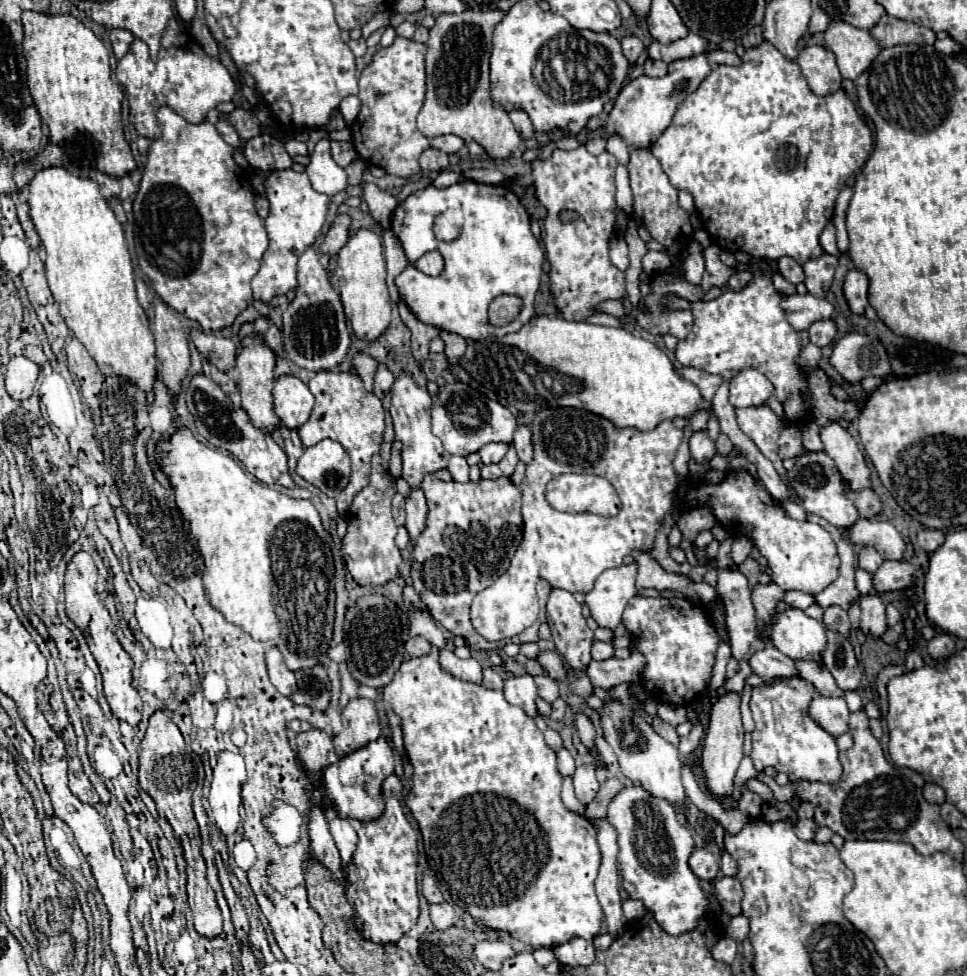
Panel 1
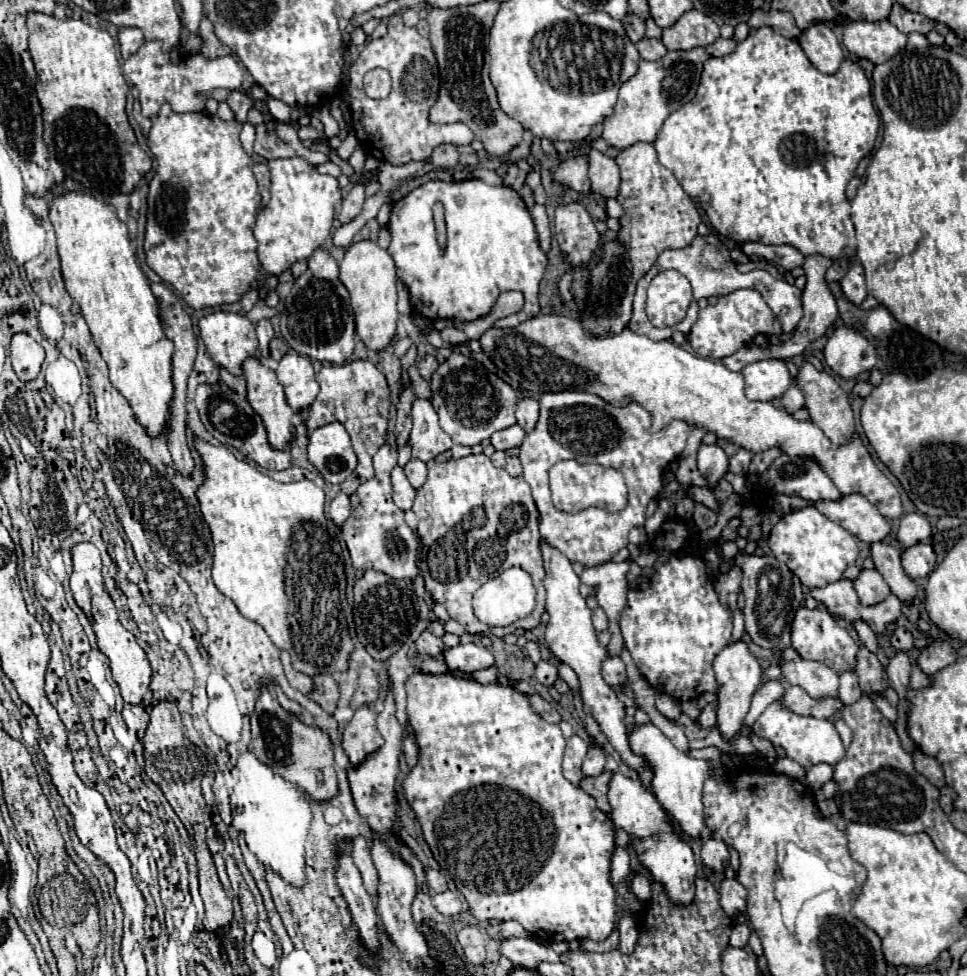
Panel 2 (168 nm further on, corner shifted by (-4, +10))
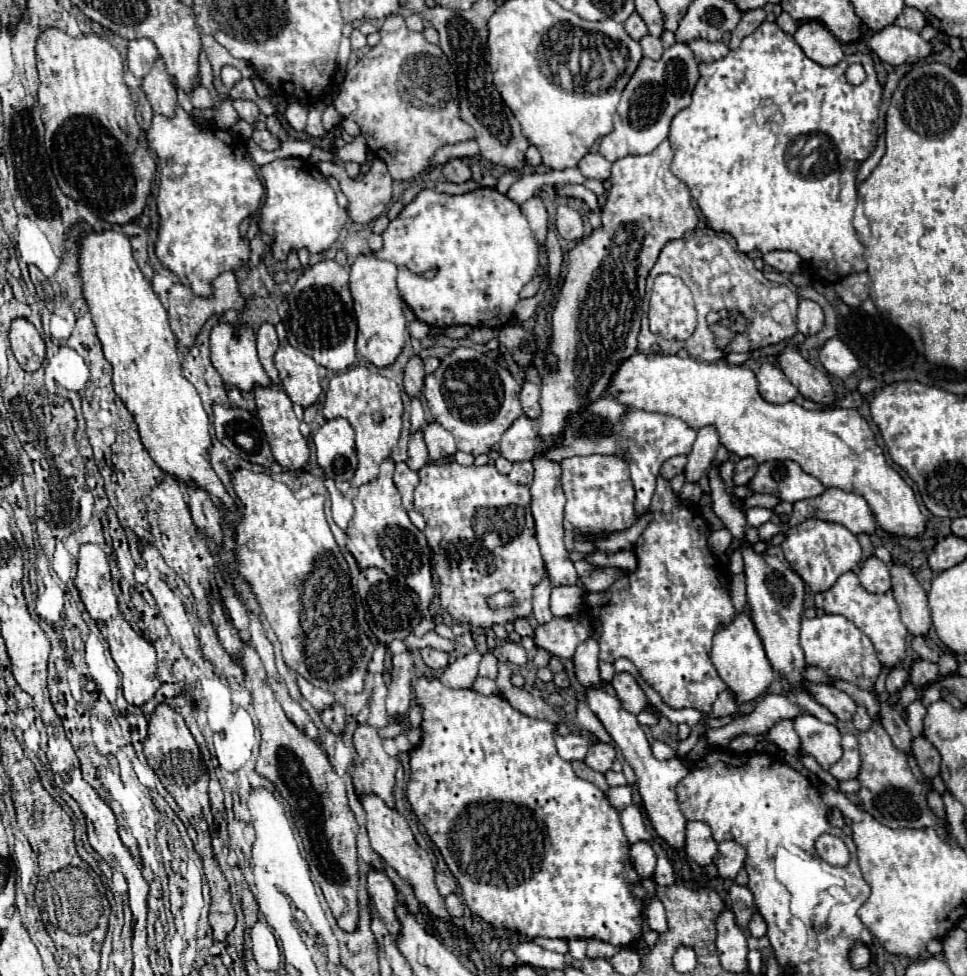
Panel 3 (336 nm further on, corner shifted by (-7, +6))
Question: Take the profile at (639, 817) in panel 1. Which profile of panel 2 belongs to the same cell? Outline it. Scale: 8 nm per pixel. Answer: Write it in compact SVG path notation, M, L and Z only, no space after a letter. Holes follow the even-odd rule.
M615 772L609 782L609 804L613 810L611 820L615 828L623 828L631 836L631 846L641 866L653 876L653 882L663 884L663 888L667 888L667 898L671 900L671 904L691 904L691 900L695 898L697 880L695 856L689 842L685 842L675 832L657 796L647 790L641 780L631 780L621 772Z

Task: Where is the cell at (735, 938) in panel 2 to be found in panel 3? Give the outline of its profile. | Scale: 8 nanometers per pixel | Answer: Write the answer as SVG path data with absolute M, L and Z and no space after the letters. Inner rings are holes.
M754 912L752 920L750 920L750 936L754 938L762 938L766 934L766 922L762 918L760 912Z

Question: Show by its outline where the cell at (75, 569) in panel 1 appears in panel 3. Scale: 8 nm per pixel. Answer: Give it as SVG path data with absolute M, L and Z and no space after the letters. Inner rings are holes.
M82 544L80 546L78 576L76 576L74 584L80 592L80 598L88 610L88 614L96 620L102 636L106 638L116 666L122 672L126 702L130 702L134 706L146 704L160 688L160 680L156 674L156 650L148 640L144 640L140 634L136 634L132 630L132 626L124 620L124 616L118 608L118 598L116 598L114 588L112 588L110 564L108 564L108 558L100 546L96 546L96 544Z

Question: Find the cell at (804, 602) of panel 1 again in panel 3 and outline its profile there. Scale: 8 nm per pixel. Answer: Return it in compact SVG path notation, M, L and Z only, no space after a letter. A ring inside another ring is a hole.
M846 572L842 574L832 588L828 588L826 592L818 592L816 594L816 606L822 608L826 614L840 614L844 618L848 618L860 632L864 632L876 652L878 652L878 660L888 666L900 666L906 658L906 638L908 638L908 630L900 620L900 612L898 612L898 604L894 600L894 592L888 590L884 594L872 594L866 592L858 580L858 576L854 572Z

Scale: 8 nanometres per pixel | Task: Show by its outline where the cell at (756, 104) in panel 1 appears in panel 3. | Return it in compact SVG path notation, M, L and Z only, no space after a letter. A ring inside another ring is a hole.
M762 22L756 32L752 32L750 36L746 36L740 44L738 50L730 50L728 56L716 60L716 62L708 62L708 64L698 64L700 70L700 78L698 84L692 92L692 102L690 106L686 106L682 112L678 112L672 120L670 126L670 142L672 142L672 150L674 150L674 160L670 170L688 186L692 198L696 200L698 208L702 210L702 214L706 216L710 228L714 228L716 232L728 232L736 238L738 242L738 250L742 252L752 252L752 250L760 250L762 254L772 252L772 250L792 250L796 254L800 254L808 264L820 268L820 272L824 274L826 280L836 282L848 274L858 274L866 270L866 260L864 260L864 244L858 240L856 230L852 226L852 216L854 216L854 208L856 208L856 168L860 162L864 162L874 146L876 146L876 138L878 138L878 130L876 130L876 120L878 120L878 108L882 102L882 86L876 80L876 70L874 70L874 60L870 54L850 54L848 58L844 58L842 62L838 62L836 66L824 68L820 64L816 64L814 60L810 60L802 48L798 48L798 44L794 42L794 38L786 32L782 32L778 28L776 22ZM846 62L850 64L862 64L866 70L866 80L860 86L854 86L846 80ZM808 132L822 132L828 134L834 144L840 150L840 162L842 164L824 164L822 168L802 168L804 164L786 164L786 148L790 142L794 142L798 136L808 134Z

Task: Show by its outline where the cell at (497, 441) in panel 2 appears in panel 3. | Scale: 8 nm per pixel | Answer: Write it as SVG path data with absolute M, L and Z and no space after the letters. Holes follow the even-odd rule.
M520 416L502 436L500 454L510 462L532 460L536 454L536 432L528 416Z

